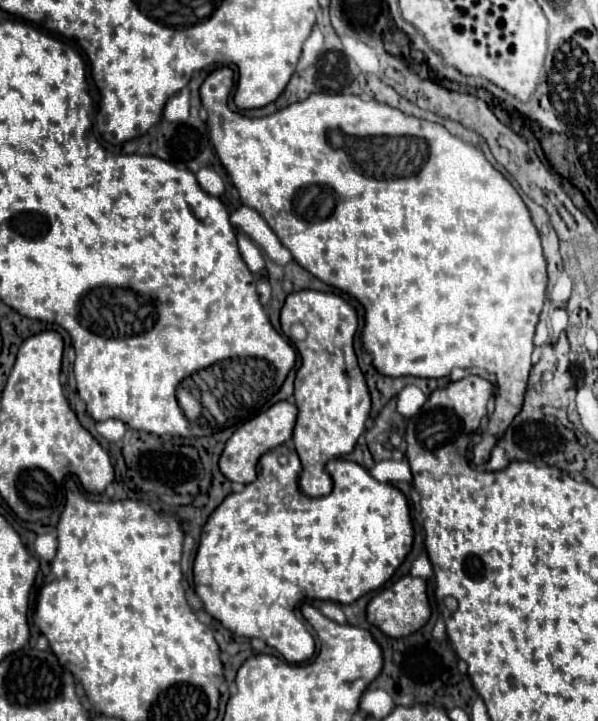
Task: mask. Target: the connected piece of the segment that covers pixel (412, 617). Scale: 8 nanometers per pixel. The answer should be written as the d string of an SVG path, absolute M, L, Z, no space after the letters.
M402 576L398 582L382 588L368 604L366 618L370 624L374 624L384 636L388 638L404 638L418 628L422 628L430 618L430 606L426 596L426 582L422 578L414 576Z

